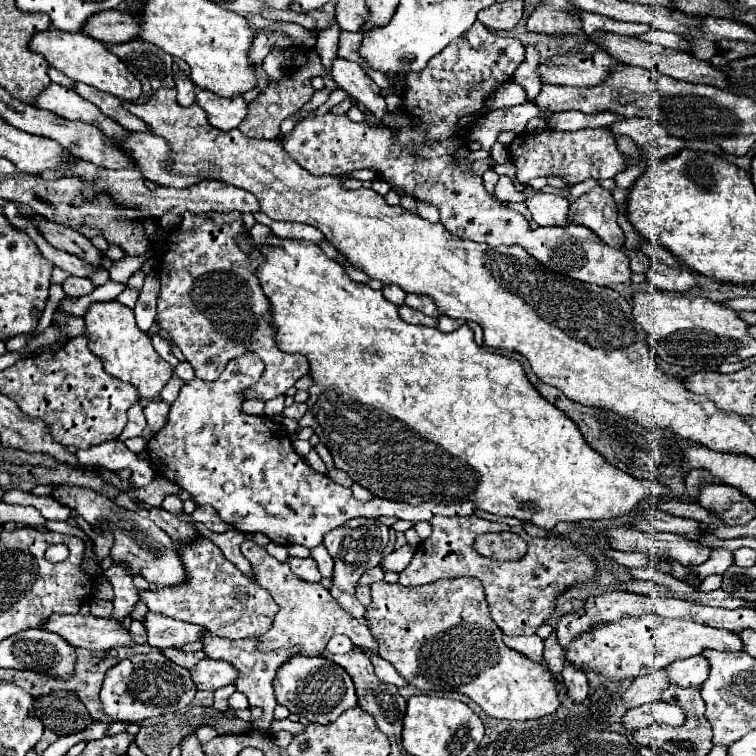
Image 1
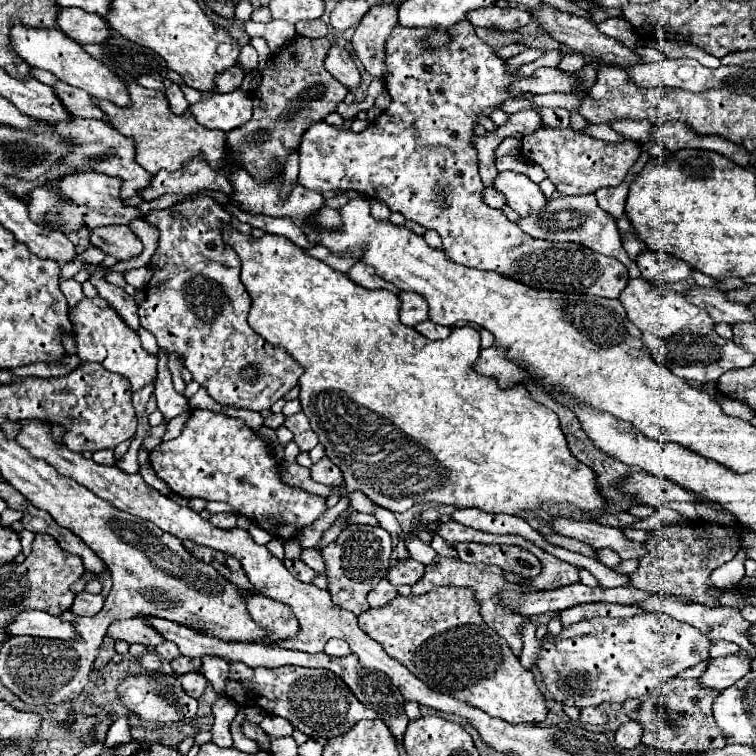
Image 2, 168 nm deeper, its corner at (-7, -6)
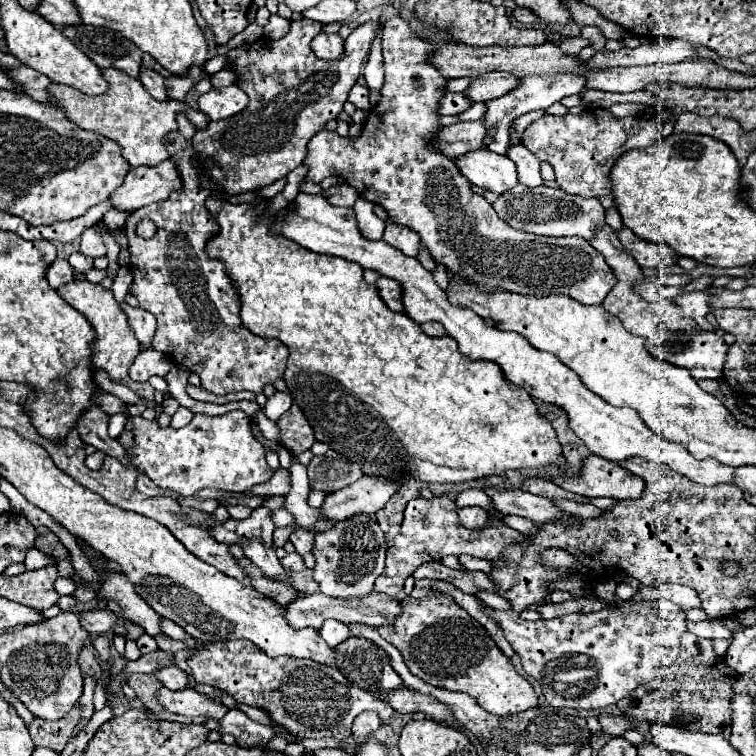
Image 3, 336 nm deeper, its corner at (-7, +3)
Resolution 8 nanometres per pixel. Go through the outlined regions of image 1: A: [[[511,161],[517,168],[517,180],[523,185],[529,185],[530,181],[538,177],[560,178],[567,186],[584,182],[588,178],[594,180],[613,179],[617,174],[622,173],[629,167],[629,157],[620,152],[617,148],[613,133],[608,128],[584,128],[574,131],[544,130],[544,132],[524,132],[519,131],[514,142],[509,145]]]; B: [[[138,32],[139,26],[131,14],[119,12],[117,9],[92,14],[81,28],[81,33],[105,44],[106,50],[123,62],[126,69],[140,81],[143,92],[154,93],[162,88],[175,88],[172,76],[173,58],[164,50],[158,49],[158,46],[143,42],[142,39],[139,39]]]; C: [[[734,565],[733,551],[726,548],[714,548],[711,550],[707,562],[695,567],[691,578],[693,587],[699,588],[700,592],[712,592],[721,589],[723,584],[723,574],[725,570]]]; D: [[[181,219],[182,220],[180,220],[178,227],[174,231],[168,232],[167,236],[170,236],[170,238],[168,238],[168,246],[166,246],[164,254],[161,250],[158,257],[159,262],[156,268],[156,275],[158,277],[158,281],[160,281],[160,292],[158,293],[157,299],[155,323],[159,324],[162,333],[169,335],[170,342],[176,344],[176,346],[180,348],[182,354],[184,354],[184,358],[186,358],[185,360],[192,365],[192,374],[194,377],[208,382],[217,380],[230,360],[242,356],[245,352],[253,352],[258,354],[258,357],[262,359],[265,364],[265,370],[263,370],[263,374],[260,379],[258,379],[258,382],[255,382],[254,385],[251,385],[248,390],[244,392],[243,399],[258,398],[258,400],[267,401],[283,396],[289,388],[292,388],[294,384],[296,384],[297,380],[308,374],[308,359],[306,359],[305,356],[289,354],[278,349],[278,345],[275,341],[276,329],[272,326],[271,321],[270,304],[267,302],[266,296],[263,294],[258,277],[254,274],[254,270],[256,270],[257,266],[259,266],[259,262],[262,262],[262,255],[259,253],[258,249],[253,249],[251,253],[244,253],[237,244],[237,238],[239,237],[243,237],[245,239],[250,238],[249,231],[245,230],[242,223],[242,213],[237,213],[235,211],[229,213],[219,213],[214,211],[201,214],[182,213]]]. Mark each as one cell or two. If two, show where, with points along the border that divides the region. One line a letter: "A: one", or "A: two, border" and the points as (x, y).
A: one
B: two, border (138, 38), (135, 37), (121, 43), (107, 43), (105, 45)
C: two, border (722, 575), (720, 573), (711, 573), (698, 584), (698, 587)
D: one

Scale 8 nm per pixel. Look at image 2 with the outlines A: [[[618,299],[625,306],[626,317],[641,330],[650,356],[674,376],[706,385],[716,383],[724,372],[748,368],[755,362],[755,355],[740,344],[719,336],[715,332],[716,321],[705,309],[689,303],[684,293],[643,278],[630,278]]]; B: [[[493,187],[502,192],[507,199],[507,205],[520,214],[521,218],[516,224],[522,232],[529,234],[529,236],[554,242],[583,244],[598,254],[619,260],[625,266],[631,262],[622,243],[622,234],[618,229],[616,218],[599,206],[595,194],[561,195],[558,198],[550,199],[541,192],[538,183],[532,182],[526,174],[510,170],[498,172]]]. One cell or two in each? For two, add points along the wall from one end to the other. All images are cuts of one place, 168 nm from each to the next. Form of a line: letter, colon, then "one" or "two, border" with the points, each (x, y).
A: one
B: two, border (549, 198), (543, 208), (521, 217)

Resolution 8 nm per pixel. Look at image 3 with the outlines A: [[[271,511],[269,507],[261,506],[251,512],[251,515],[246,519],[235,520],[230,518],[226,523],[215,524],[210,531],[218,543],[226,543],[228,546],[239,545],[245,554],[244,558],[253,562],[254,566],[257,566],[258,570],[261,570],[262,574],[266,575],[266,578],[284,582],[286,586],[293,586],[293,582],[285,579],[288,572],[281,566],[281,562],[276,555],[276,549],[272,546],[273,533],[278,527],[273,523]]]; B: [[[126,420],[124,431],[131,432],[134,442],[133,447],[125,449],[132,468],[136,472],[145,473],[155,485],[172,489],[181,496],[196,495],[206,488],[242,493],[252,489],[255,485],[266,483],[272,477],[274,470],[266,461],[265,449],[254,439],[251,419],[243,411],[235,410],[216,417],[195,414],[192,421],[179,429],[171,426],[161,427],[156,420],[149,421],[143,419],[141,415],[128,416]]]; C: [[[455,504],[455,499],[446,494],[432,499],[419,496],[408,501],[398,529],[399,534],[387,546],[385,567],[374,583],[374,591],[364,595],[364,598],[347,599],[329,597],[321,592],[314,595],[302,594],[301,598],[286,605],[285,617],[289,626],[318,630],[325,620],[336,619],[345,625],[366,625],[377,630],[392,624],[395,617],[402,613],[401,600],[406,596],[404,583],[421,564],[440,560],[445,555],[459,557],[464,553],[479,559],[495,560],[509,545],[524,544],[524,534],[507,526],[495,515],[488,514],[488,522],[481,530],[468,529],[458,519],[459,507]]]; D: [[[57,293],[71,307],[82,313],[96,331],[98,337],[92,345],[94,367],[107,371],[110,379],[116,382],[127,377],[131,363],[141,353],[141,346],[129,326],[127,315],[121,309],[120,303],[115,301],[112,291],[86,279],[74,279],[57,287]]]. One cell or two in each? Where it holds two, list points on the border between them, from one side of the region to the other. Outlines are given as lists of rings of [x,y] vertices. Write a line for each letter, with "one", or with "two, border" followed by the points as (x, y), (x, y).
A: one
B: one
C: two, border (374, 590), (390, 594), (400, 600)
D: one

